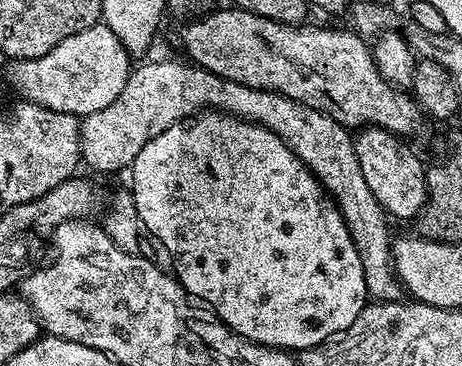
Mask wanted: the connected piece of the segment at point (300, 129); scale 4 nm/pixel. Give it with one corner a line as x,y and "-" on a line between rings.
150,61
147,65
131,68
130,77
117,99
108,107
94,114
83,116
80,121
82,130
82,156
98,173
114,173
117,169
129,170
134,164
136,155
144,151
144,143
156,139
160,131
168,131
177,121
195,116
203,111
221,111
234,117
242,117
246,121
254,121
270,129
290,150
302,161
302,164
322,183
322,188
330,194
335,205
342,212
344,223
352,235
352,243
360,255
360,263
364,267
364,283
366,292
375,302
403,300
402,282
394,271
394,246
390,237
391,218
382,204
372,195
368,183
364,179
364,171
360,171
360,159
356,159
354,137
347,126
341,125
332,115
324,115
324,111
316,111
296,99
288,99
288,95
268,92
260,88
250,88
235,80
224,79
194,63
181,65
178,61

